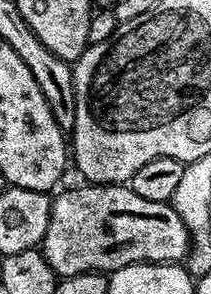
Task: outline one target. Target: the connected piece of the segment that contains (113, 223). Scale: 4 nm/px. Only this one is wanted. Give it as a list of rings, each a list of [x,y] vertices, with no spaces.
[[[92,184],[88,188],[72,188],[52,201],[50,226],[46,226],[42,251],[57,277],[77,276],[83,272],[111,274],[131,264],[171,264],[187,257],[188,231],[171,203],[149,202],[138,198],[130,186]]]

